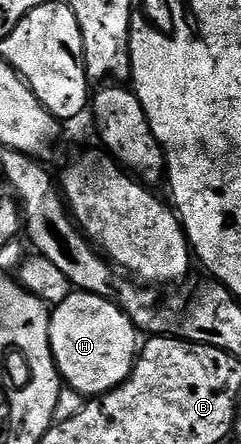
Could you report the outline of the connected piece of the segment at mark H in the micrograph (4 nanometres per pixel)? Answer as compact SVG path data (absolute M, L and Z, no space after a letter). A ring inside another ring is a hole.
M72 290L65 301L54 304L49 325L51 352L60 380L84 397L114 391L130 377L141 350L140 328L114 299L88 291Z

